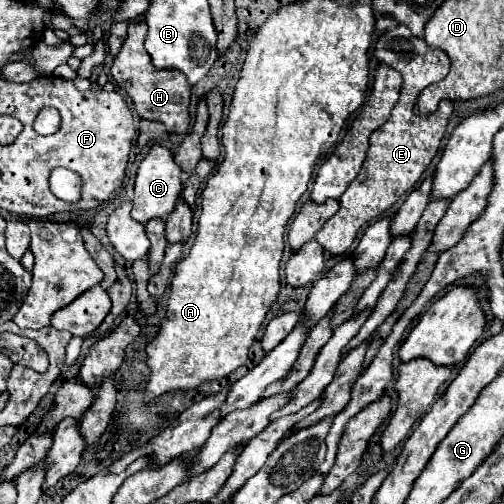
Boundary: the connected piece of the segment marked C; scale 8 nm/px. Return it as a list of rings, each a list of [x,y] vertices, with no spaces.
[[[152,145],[148,155],[140,163],[134,181],[136,181],[136,187],[134,187],[134,199],[132,199],[134,203],[132,217],[140,223],[146,223],[152,217],[166,219],[176,207],[182,193],[182,169],[174,163],[172,153],[162,145]]]

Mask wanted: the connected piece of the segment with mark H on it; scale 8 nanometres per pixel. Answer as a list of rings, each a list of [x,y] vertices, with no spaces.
[[[132,23],[128,25],[128,37],[120,49],[120,53],[114,57],[112,63],[112,81],[132,99],[134,111],[142,119],[150,121],[160,121],[166,125],[168,133],[186,133],[190,125],[190,89],[192,85],[188,83],[186,75],[176,69],[156,69],[152,65],[152,57],[144,49],[144,37],[148,29],[146,23]]]

